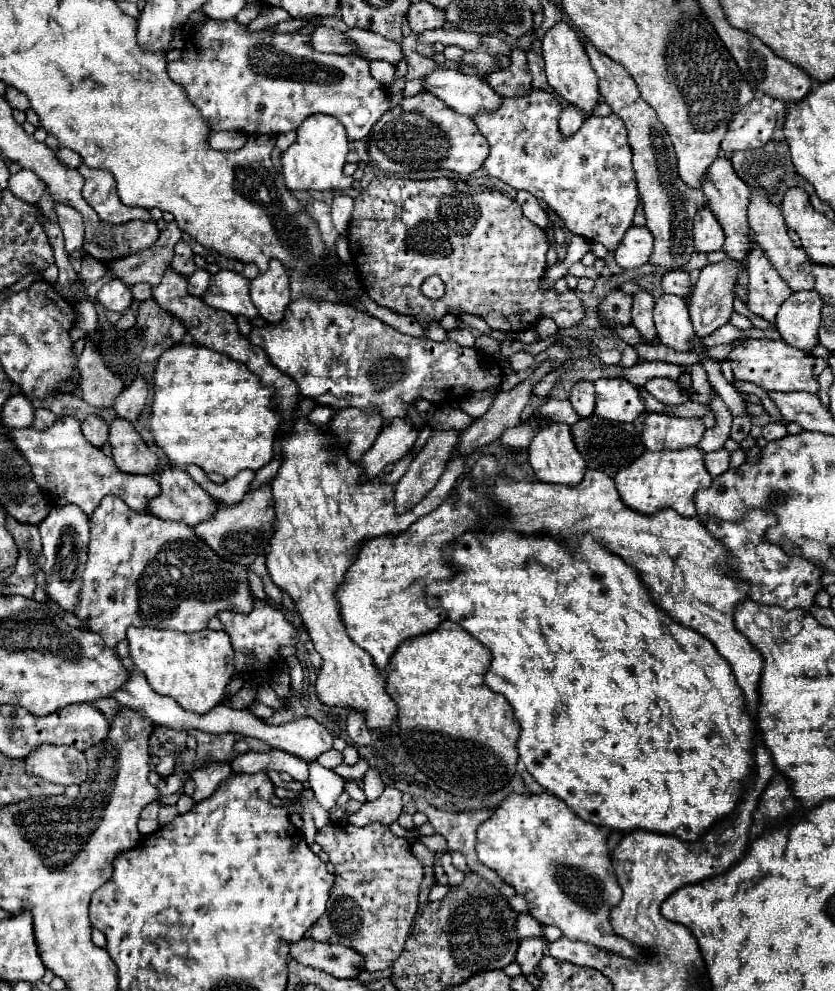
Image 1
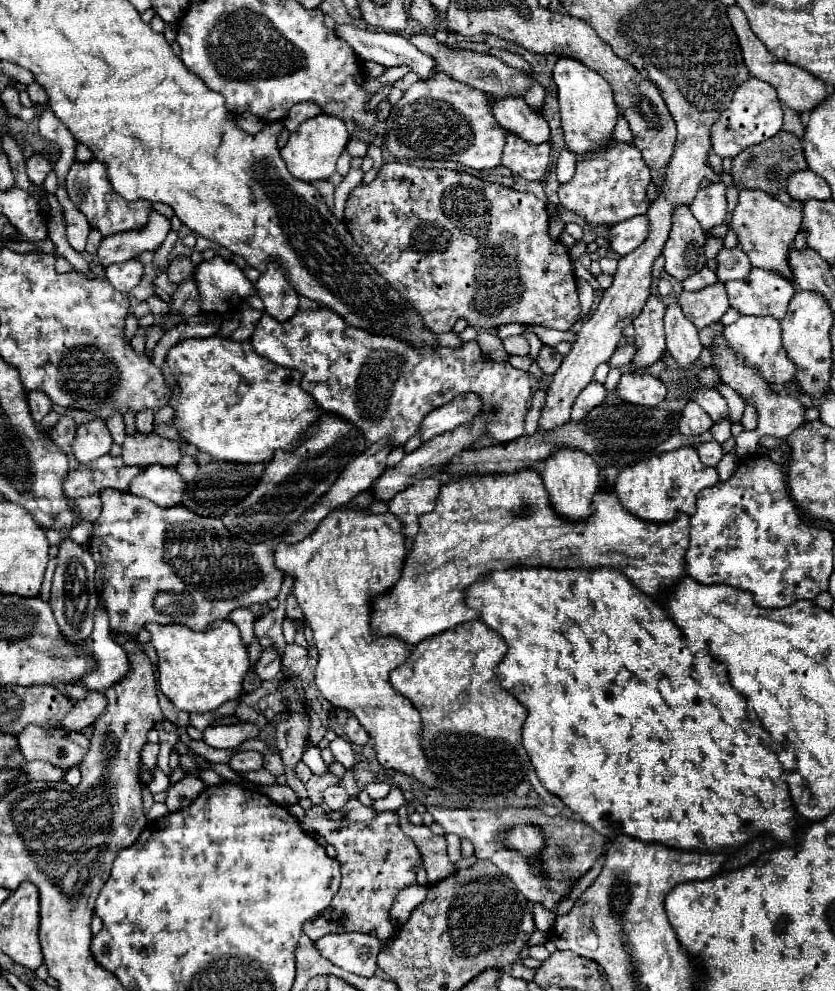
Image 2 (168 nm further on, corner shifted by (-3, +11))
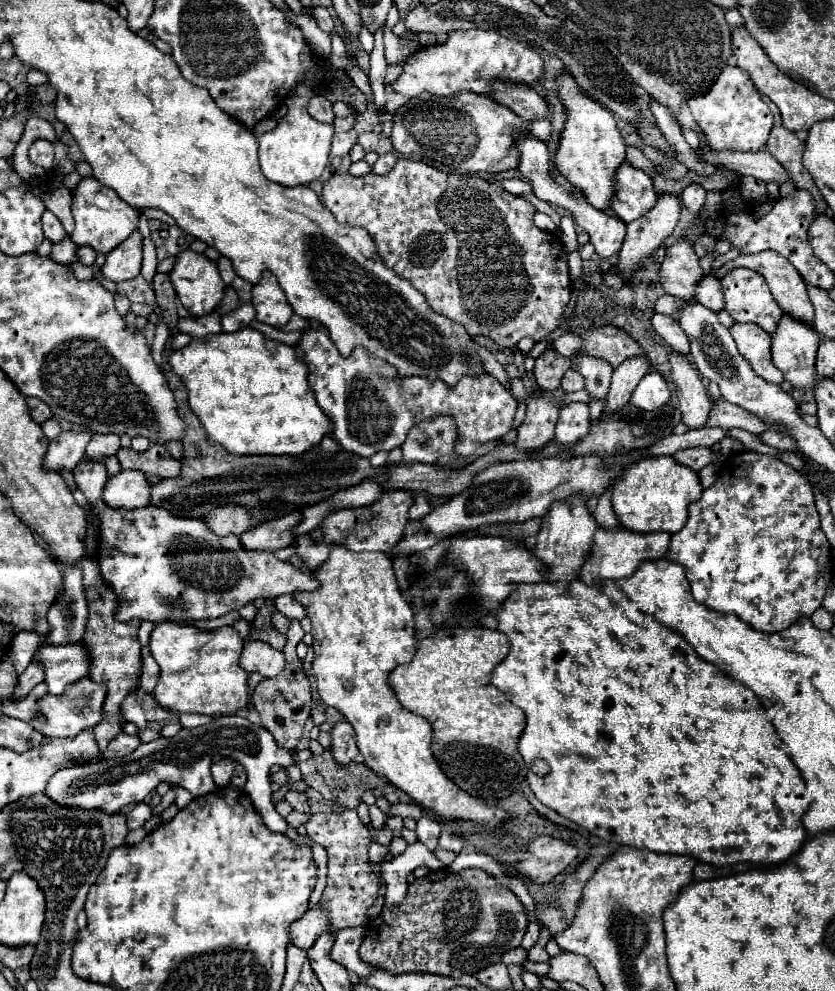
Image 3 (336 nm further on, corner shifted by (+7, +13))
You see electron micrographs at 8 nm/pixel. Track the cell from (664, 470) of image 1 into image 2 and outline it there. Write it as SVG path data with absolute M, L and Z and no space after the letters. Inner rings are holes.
M680 447L624 467L616 477L614 489L622 505L636 517L646 521L666 523L676 517L676 511L694 515L698 493L716 483L718 483L718 471L712 467L706 467L700 461L698 451L694 447Z

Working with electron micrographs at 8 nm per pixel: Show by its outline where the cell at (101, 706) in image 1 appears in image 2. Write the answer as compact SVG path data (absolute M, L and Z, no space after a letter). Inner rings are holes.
M66 685L66 687L58 687L62 693L66 693L72 701L80 701L80 699L84 699L90 691L86 689L86 687L82 687L82 685Z

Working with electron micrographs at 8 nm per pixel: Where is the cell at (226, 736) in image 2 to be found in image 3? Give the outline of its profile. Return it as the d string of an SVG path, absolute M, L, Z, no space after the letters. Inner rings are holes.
M238 715L216 717L208 725L196 729L182 729L170 739L156 739L152 743L144 743L128 757L102 759L60 769L50 777L44 793L58 805L72 809L100 809L102 813L118 813L130 803L142 803L150 795L150 791L158 787L158 783L178 785L188 789L194 797L200 797L212 793L210 765L214 755L232 757L244 765L248 773L248 783L244 791L248 793L254 809L264 817L264 825L268 825L268 829L284 833L288 829L288 823L282 815L276 813L272 805L270 769L276 765L294 765L292 751L280 747L264 727L252 725L246 717Z

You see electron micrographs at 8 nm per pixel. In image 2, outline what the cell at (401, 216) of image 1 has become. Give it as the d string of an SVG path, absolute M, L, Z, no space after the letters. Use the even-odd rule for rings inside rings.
M384 163L372 183L354 187L346 201L346 213L344 213L344 225L350 231L350 235L354 237L354 241L362 247L368 263L382 277L388 279L390 287L394 287L404 297L406 305L412 311L418 311L418 315L422 317L426 327L434 333L452 331L458 317L464 317L470 325L484 327L484 329L494 329L496 325L502 325L502 323L520 323L520 325L544 325L550 329L568 331L580 315L576 277L574 277L566 247L562 243L552 241L548 235L548 219L550 217L548 217L546 205L532 193L520 193L520 191L514 191L512 187L506 187L500 183L482 181L470 173L462 181L460 177L456 179L456 171L452 171L452 169L420 169L420 167L412 167L412 165L404 165L404 163ZM456 193L474 195L474 201L456 201Z

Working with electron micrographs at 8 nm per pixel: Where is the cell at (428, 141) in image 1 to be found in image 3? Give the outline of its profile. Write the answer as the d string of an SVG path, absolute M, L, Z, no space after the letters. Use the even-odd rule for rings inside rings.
M422 93L418 99L410 101L404 109L400 109L394 115L394 127L392 127L392 145L402 157L414 157L422 159L424 163L444 169L444 171L488 171L488 173L500 173L508 169L518 169L520 165L520 151L516 149L516 135L526 135L530 131L530 125L522 121L516 113L506 109L504 105L496 103L494 99L486 95L476 93L456 93L452 97L436 97L432 93Z

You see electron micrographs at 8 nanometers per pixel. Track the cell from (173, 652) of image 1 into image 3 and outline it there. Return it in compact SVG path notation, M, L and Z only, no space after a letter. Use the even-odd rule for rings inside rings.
M160 623L150 637L150 651L160 665L160 681L154 699L176 713L230 715L244 709L250 699L248 673L240 667L244 641L232 627L200 631L192 625Z

